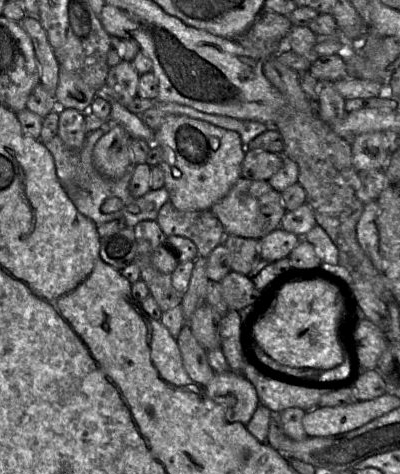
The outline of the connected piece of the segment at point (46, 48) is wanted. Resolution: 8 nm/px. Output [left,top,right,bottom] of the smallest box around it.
[20,16,59,93]

